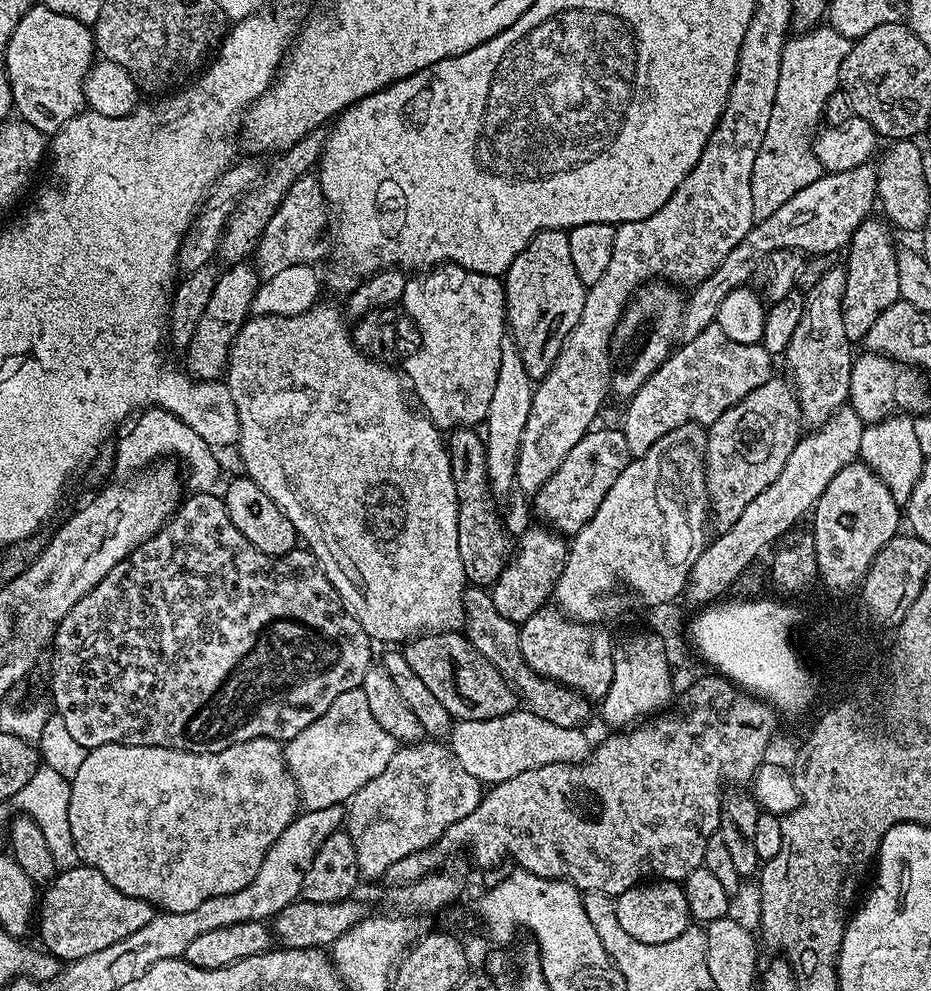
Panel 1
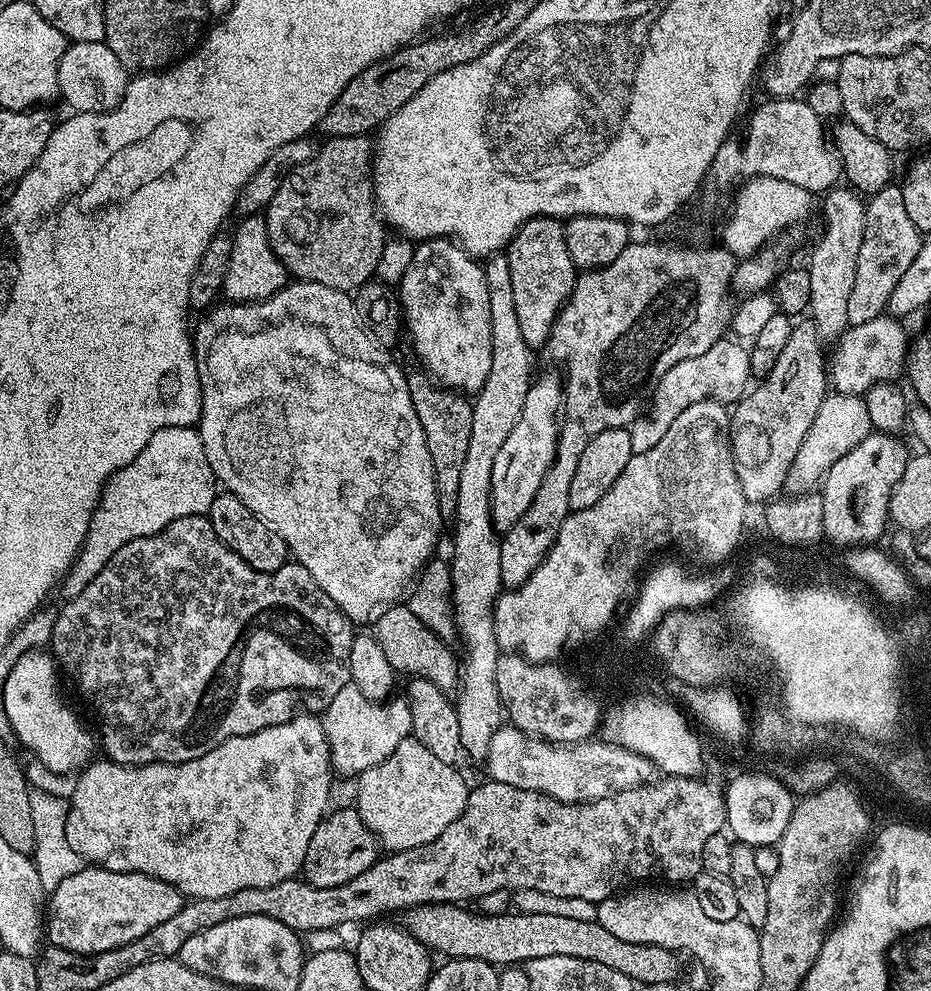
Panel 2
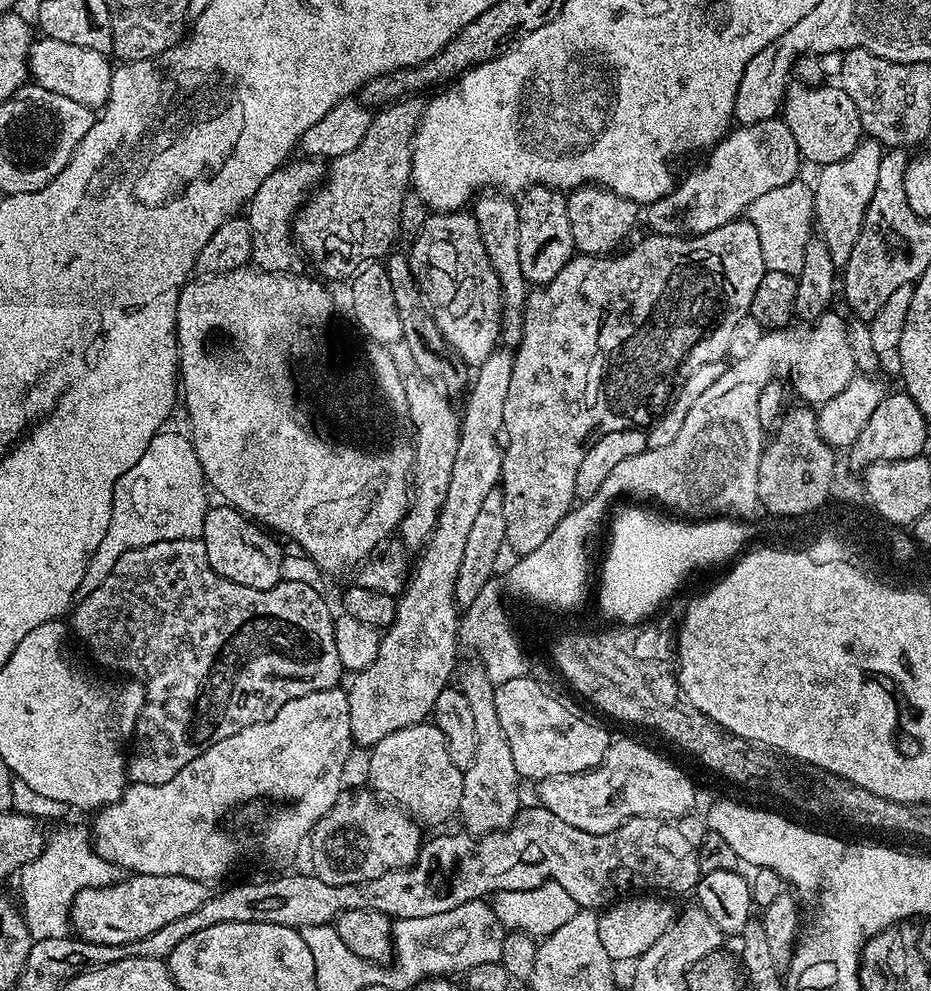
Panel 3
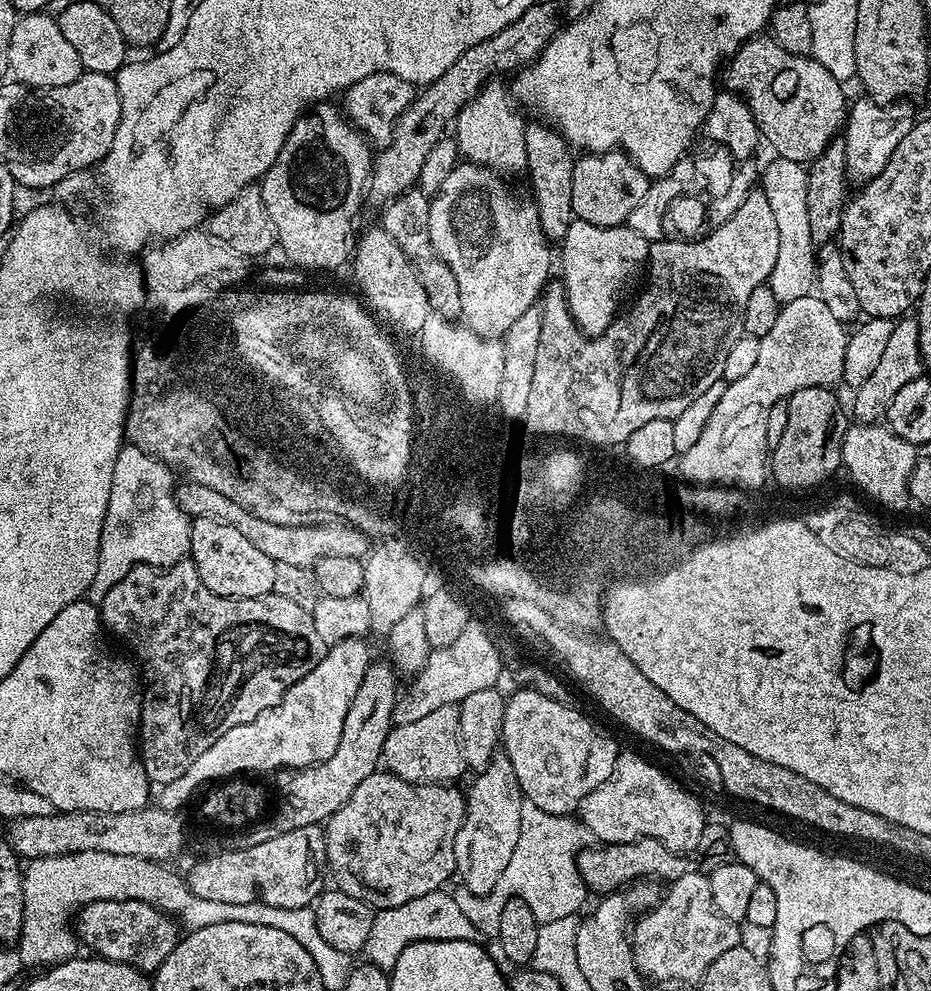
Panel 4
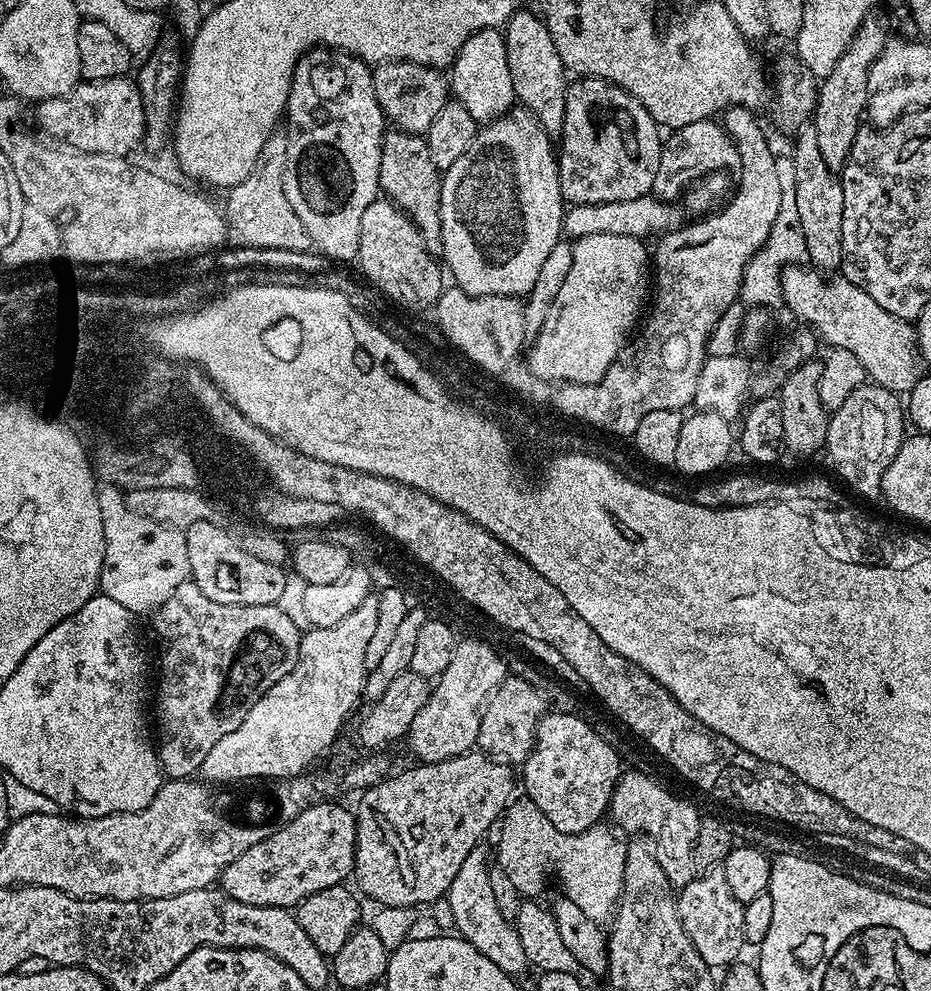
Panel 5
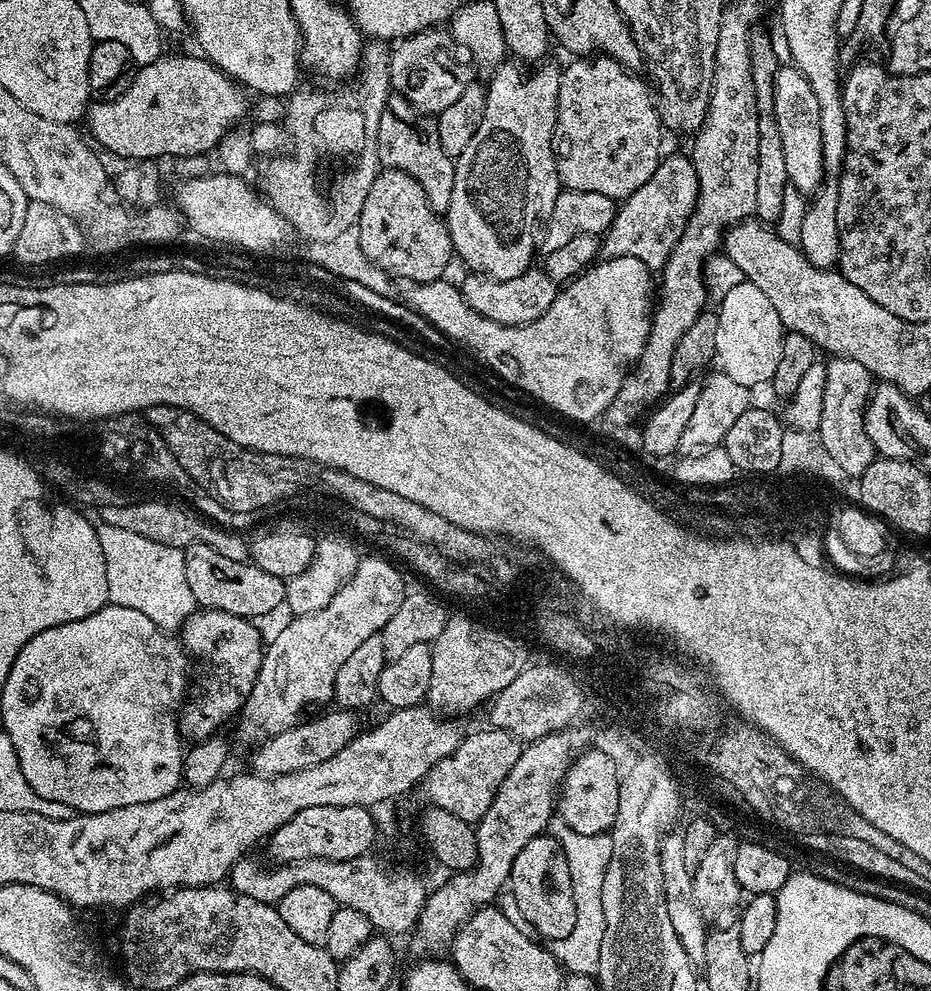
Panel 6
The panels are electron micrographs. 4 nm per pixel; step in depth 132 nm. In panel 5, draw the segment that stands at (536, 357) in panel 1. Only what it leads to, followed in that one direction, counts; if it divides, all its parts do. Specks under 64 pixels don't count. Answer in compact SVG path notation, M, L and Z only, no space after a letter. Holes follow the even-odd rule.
M528 11L516 12L502 28L513 94L519 107L534 116L549 137L556 138L562 130L566 114L569 81L564 80L566 69L562 58L558 58L558 50L554 47L554 38L550 38L548 25L535 11Z

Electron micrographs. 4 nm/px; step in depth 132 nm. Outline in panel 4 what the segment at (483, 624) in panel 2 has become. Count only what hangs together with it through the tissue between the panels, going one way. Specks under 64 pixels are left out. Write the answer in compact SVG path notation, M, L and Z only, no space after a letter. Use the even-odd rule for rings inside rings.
M498 80L486 82L474 99L464 106L455 116L452 124L455 133L454 139L459 147L461 157L471 164L482 165L502 174L508 172L525 171L527 123L514 110L513 99L507 90L498 83ZM506 755L493 756L490 766L475 773L473 780L476 781L466 788L464 821L454 838L452 849L459 883L466 890L484 896L498 886L498 878L502 878L502 870L506 870L506 865L510 863L514 846L518 846L522 806L526 801L524 792L518 786L518 774L514 774L514 766L510 766L510 758Z

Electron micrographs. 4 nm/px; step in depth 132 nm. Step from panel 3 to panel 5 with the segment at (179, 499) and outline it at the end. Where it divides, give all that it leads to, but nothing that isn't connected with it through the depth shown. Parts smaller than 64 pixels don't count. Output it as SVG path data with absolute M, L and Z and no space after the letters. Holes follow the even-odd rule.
M105 484L98 491L98 510L102 510L102 530L106 538L106 554L102 562L99 591L103 595L114 598L114 602L126 606L133 614L151 614L156 611L182 582L190 576L190 554L186 554L186 538L178 528L165 528L147 520L145 516L134 514L126 506L125 493L115 484Z

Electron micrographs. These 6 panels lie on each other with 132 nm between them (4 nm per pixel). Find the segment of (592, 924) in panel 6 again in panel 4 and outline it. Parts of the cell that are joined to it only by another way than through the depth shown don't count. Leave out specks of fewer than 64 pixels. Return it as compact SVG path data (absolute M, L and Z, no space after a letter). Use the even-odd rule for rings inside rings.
M526 802L522 806L522 826L518 846L514 846L514 854L510 854L510 863L506 865L506 870L502 870L502 878L498 878L498 886L494 886L494 890L490 890L484 896L474 894L462 886L457 887L454 895L458 902L458 910L462 910L462 914L466 914L467 921L475 926L481 937L490 936L490 938L498 936L499 916L502 914L502 908L506 906L507 900L512 897L526 902L540 924L554 922L554 918L577 915L581 911L579 908L583 906L584 899L589 899L590 893L584 886L584 879L580 877L576 857L581 850L589 847L593 840L591 830L581 824L579 819L573 818L571 815L546 814L546 810L538 810L538 806Z

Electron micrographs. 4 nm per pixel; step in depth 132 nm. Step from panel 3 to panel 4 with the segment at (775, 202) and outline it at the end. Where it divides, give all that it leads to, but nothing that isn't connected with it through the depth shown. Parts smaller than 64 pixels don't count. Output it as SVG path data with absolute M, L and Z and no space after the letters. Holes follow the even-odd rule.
M772 158L768 169L762 172L762 191L766 198L770 198L770 206L774 209L774 218L778 222L778 262L774 262L774 270L768 275L766 283L781 306L794 302L794 298L813 295L816 283L810 210L806 210L807 177L808 169L805 165L779 158Z

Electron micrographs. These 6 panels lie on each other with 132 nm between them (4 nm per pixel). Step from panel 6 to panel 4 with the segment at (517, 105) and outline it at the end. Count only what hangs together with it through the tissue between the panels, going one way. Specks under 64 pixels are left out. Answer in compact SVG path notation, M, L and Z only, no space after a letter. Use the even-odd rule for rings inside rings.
M469 162L457 163L456 168L450 170L450 174L444 179L439 190L436 191L436 195L431 197L428 206L430 210L430 242L442 258L442 262L446 262L446 266L454 274L455 281L458 282L458 294L461 298L460 316L463 323L474 334L489 338L503 337L504 332L510 330L510 326L514 326L514 322L518 322L518 318L522 318L522 314L526 314L526 310L534 307L549 283L548 271L551 270L552 264L554 268L554 252L548 249L551 248L550 241L542 234L542 226L538 222L538 210L533 206L531 199L524 198L524 200L516 201L515 194L504 185L504 180L505 177L500 172L482 165Z

